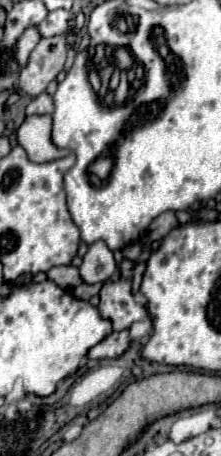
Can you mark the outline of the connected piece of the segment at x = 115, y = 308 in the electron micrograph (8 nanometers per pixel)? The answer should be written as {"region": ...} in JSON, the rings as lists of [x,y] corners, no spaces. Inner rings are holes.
{"region":[[[117,279],[105,283],[99,291],[99,313],[103,319],[109,319],[113,331],[123,331],[131,323],[147,319],[147,309],[137,305],[131,295],[131,283],[127,279]]]}

